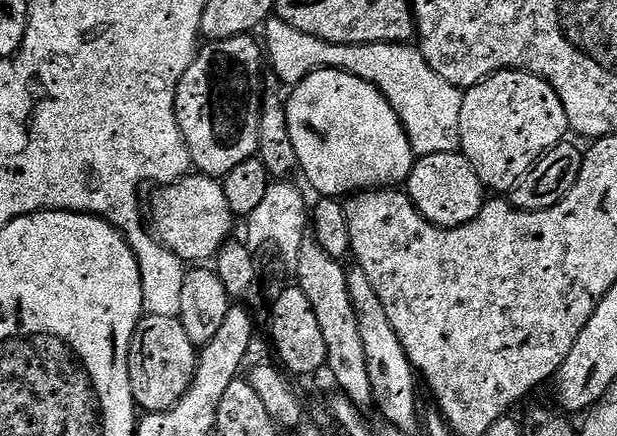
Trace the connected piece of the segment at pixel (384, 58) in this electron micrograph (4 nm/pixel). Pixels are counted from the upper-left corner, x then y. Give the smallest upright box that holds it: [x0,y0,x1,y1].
[263,17,462,156]

